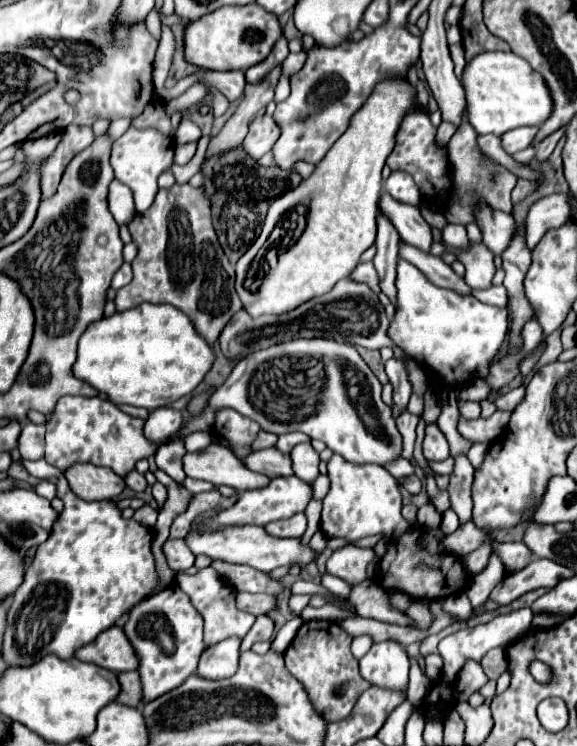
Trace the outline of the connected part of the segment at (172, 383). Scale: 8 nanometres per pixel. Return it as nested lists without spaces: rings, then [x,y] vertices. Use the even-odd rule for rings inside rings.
[[[144,303],[124,313],[92,323],[78,343],[74,375],[108,393],[116,405],[134,405],[154,411],[192,393],[212,369],[216,353],[196,331],[186,313],[172,305]]]

